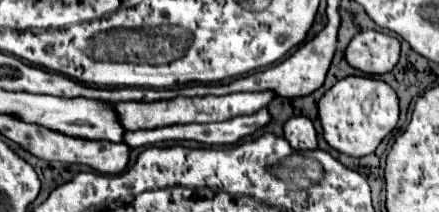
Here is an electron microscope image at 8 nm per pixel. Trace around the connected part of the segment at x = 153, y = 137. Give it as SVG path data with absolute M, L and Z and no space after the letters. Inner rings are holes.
M261 109L253 115L243 115L243 117L233 117L221 123L209 123L209 125L171 125L171 127L159 127L159 129L151 129L151 131L131 131L125 133L123 143L129 143L131 149L137 147L149 147L149 145L157 145L157 143L165 143L165 141L197 141L203 145L233 145L237 141L241 141L243 137L253 135L257 129L261 129L263 125L269 123L269 111Z

